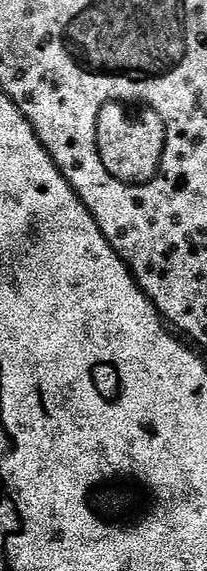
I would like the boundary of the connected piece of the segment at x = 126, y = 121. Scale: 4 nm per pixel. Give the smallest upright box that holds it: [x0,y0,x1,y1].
[100,107,166,181]

